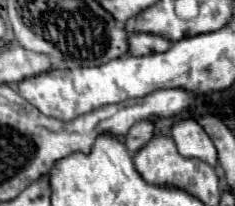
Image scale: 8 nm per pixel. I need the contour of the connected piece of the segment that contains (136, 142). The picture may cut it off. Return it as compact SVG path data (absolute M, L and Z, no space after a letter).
M141 121L135 127L131 127L131 131L125 135L125 147L135 153L139 151L149 139L153 137L153 125L151 121Z

